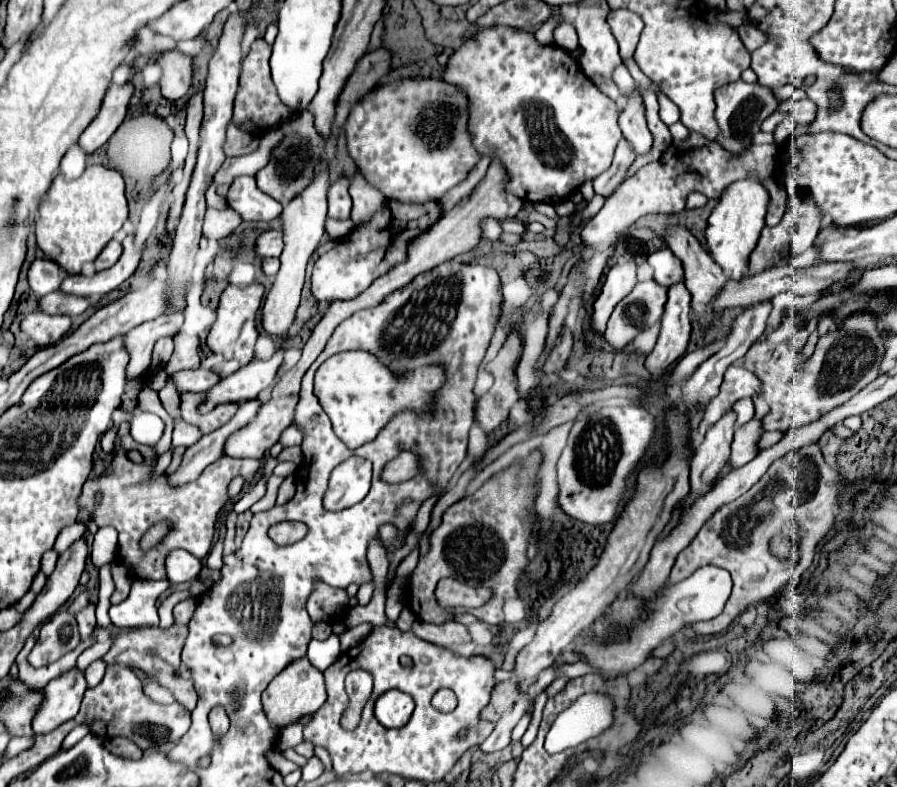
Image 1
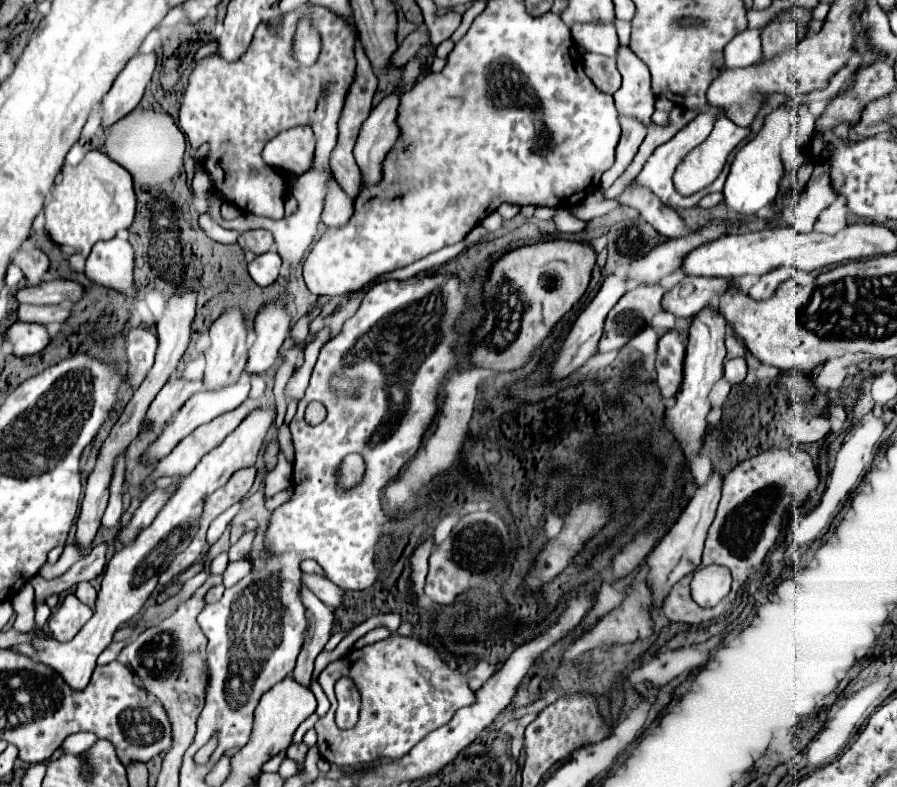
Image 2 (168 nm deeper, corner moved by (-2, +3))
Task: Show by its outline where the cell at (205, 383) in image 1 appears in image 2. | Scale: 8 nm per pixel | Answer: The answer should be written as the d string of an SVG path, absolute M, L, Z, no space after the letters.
M175 378L169 380L159 394L155 396L155 400L151 402L149 410L147 410L147 420L151 420L151 432L161 428L179 408L181 404L185 404L185 400L199 392L203 388L203 380L183 380L183 378Z

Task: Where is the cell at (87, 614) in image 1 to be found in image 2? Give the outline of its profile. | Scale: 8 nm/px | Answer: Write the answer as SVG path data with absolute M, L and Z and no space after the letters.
M81 582L81 584L77 584L77 590L75 590L75 596L83 602L83 604L87 604L91 610L95 610L95 600L97 600L97 592L95 592L95 588L89 584L89 582Z

